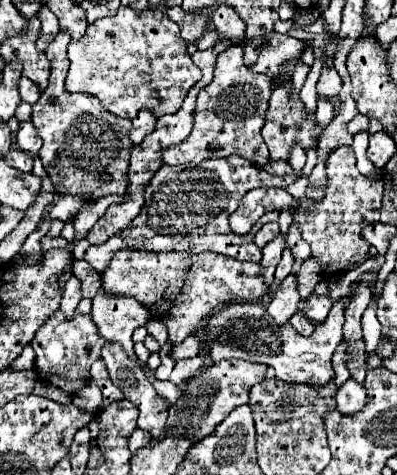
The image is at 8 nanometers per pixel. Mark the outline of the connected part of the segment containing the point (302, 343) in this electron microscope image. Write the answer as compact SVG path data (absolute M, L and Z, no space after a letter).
M349 298L339 300L325 322L317 324L311 338L297 336L293 332L291 324L277 324L265 310L265 306L257 302L241 302L241 304L229 304L227 308L221 308L207 320L203 326L205 334L205 350L207 354L219 362L227 358L241 358L249 362L261 362L267 366L273 366L279 380L285 382L309 382L309 384L327 384L333 378L333 366L331 366L331 354L339 346L343 332L343 310Z

